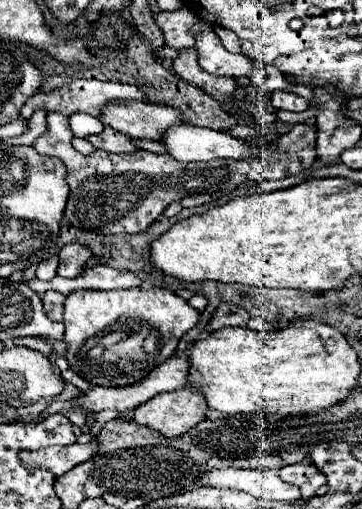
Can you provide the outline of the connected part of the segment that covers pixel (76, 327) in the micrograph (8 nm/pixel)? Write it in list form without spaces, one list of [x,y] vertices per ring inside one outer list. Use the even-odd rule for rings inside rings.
[[[135,287],[135,289],[113,289],[113,291],[91,291],[81,289],[67,295],[65,301],[65,341],[69,345],[67,361],[73,363],[73,355],[79,351],[83,343],[87,343],[89,337],[95,337],[97,333],[105,331],[113,321],[125,321],[125,319],[141,319],[149,323],[157,335],[159,335],[159,351],[161,359],[165,359],[165,351],[175,351],[177,343],[183,333],[187,333],[191,327],[199,323],[199,311],[193,309],[185,299],[171,293],[169,289],[161,287]],[[161,337],[165,337],[165,347],[161,343]]]

